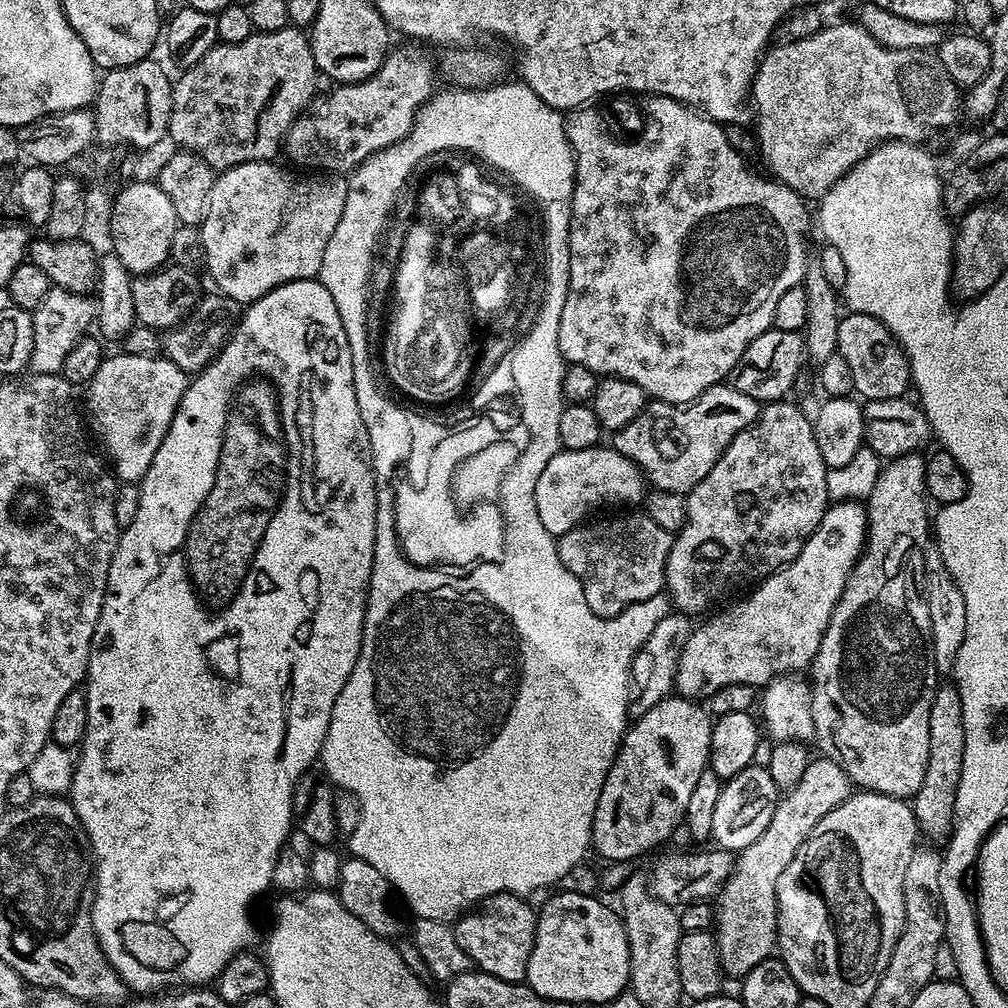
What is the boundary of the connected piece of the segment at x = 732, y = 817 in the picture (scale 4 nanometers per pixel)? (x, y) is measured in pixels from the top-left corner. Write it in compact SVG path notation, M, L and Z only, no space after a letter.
M754 762L746 770L727 777L723 781L718 794L718 806L714 809L714 830L712 840L719 847L739 854L746 846L750 846L770 826L774 818L776 801L782 795L774 778L770 778L767 767L763 763Z

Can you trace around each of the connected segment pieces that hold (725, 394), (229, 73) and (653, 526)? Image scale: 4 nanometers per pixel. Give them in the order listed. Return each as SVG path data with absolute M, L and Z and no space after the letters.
M721 382L708 388L697 398L696 401L683 406L678 404L661 404L652 402L645 406L642 411L627 424L625 428L615 433L610 440L611 447L630 458L640 467L640 471L650 481L653 489L674 494L687 494L714 470L718 458L730 446L730 442L742 430L756 423L760 417L761 401L750 398L750 394L742 394L738 390L728 387L727 383Z
M289 26L282 30L274 30L273 32L257 32L253 31L250 38L246 38L246 42L234 42L233 44L222 44L217 42L216 45L209 50L202 58L198 58L198 62L187 65L183 69L184 72L180 77L175 77L172 85L172 113L170 114L170 122L168 123L169 141L176 143L177 149L185 152L193 152L201 156L202 159L210 165L211 168L223 170L225 168L233 168L239 164L245 164L251 160L266 160L269 162L277 159L282 152L282 145L288 131L291 130L292 124L300 117L300 113L307 109L317 95L316 76L318 77L318 69L316 67L316 59L312 53L312 46L309 37L305 35L301 29L295 26Z
M647 514L639 515L628 516L625 520L600 520L597 524L577 524L556 540L558 558L562 558L562 566L566 566L566 570L574 574L574 578L578 578L578 582L582 582L586 602L590 610L594 610L594 614L616 616L619 612L625 612L631 604L647 604L650 598L665 591L664 575L672 549L673 533L662 530L662 526L658 526L658 522L654 522L654 518Z

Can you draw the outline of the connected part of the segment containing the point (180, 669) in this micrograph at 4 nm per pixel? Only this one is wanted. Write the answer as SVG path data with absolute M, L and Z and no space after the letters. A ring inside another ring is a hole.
M319 279L295 280L289 284L270 290L262 298L243 309L242 319L235 325L234 331L224 342L224 349L205 366L189 383L184 392L182 402L174 414L174 422L170 422L170 430L158 446L158 454L154 454L154 462L150 462L150 470L146 470L144 479L139 481L140 501L138 514L134 514L134 522L123 529L120 541L114 550L114 558L108 575L108 591L104 593L104 612L98 618L98 626L94 630L94 638L90 646L88 659L88 675L86 691L88 693L88 729L84 742L78 752L76 773L70 793L70 803L88 835L94 857L94 883L96 897L92 903L92 925L94 934L106 954L112 969L124 979L124 983L136 994L160 994L165 990L184 990L189 986L204 986L215 981L220 971L240 952L249 947L252 940L252 920L248 917L248 907L255 896L269 891L274 866L281 852L285 851L288 834L294 827L292 799L294 790L301 776L317 763L324 750L324 739L328 733L330 714L334 710L334 702L346 686L350 674L354 670L354 662L358 662L358 654L362 650L364 637L364 612L368 608L368 583L372 577L372 559L376 545L376 474L372 470L372 447L368 445L368 436L344 436L348 434L368 434L368 432L350 432L350 430L366 430L364 424L342 424L362 422L362 414L358 410L358 398L354 390L354 366L350 354L350 342L346 338L346 330L342 326L342 318L338 314L338 306L334 306L334 298L330 298L330 290L322 286ZM348 450L356 450L356 456L348 456ZM352 476L364 476L364 480L356 480L352 484Z

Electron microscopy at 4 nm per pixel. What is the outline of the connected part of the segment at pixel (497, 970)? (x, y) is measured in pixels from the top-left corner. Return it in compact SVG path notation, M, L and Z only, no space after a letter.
M499 892L489 896L479 906L465 911L454 924L458 946L466 950L479 971L515 984L521 983L528 975L528 963L536 937L538 912L524 900L527 899L520 894Z

